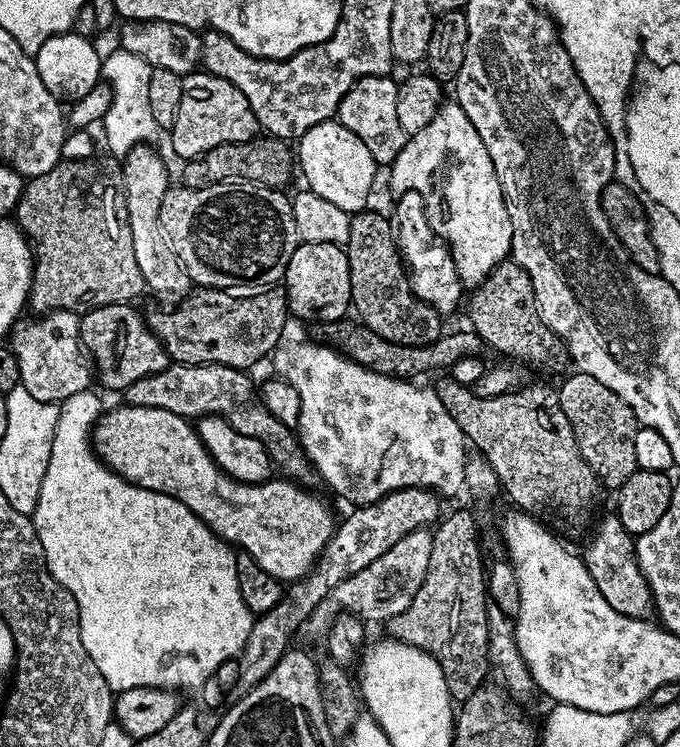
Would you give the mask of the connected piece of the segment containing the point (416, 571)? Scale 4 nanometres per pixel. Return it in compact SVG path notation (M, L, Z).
M419 528L402 542L394 542L382 558L375 562L370 562L366 570L358 570L354 578L346 578L346 582L338 582L334 590L311 614L304 623L303 635L308 635L310 639L316 640L327 637L328 630L341 612L351 612L354 616L359 616L365 622L371 620L384 620L391 622L395 616L402 614L410 602L414 602L414 594L422 590L422 582L426 582L426 570L430 570L430 552L433 550L433 540L435 535L428 528Z

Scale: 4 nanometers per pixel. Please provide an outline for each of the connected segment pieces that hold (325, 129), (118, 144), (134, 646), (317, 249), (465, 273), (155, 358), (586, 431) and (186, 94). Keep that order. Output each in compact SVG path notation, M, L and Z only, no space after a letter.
M324 120L300 136L296 144L296 160L309 191L350 214L367 209L366 204L378 165L364 142L341 125L339 120Z
M122 47L114 48L114 51L103 57L102 76L110 89L112 89L112 102L104 116L102 127L104 127L104 136L106 138L109 155L119 160L127 156L129 150L131 150L134 145L151 143L152 139L154 139L156 135L159 135L160 129L157 126L157 122L154 120L154 114L151 113L150 107L151 73L152 68L145 59L140 58L136 54L132 54L130 51L126 51L126 49Z
M95 391L79 392L66 398L59 405L58 426L54 430L54 442L50 446L50 462L46 466L46 478L42 478L42 490L38 498L36 509L32 511L32 524L36 527L38 542L42 542L42 550L46 558L46 566L50 574L78 602L80 615L80 633L82 646L86 646L86 654L94 658L98 670L102 670L102 678L117 693L131 688L166 688L181 690L180 688L200 688L211 681L216 672L228 660L235 660L244 651L244 644L250 638L250 630L254 614L242 602L242 593L238 591L238 574L236 573L236 552L225 544L220 537L204 524L194 510L190 510L181 500L170 498L161 492L146 490L138 484L122 479L117 472L113 472L96 454L92 447L91 431L102 415L100 400Z
M297 243L284 271L282 287L288 298L288 311L295 319L313 320L317 326L343 321L352 308L347 251L338 244Z
M441 103L434 118L418 133L409 135L405 148L390 167L393 193L417 191L425 200L425 213L429 225L439 239L441 236L448 243L448 248L452 251L452 260L456 263L455 275L459 276L465 285L480 284L498 265L509 259L512 251L512 223L506 210L500 179L494 170L494 162L490 162L490 154L482 138L478 138L478 130L474 130L474 122L466 118L460 104Z
M131 303L107 304L90 308L80 316L80 343L90 357L95 379L116 394L123 393L124 388L138 382L138 378L166 370L170 363L168 352L148 327L147 319L132 307Z
M579 370L573 373L562 386L559 385L559 404L570 420L575 440L590 470L605 489L619 490L626 478L638 470L635 439L640 427L639 420L633 408L624 399L618 398L618 394L614 394L608 386L598 382L598 378Z
M207 70L189 72L182 82L182 103L178 106L178 118L170 129L172 148L187 162L214 146L253 140L261 131L258 118L242 90L226 78L213 76Z

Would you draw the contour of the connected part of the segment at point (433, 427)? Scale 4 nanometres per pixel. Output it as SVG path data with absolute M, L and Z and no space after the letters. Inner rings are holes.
M327 343L324 344L296 344L289 352L280 350L274 356L274 359L276 359L276 368L280 371L277 373L290 386L296 389L298 396L301 398L301 414L298 425L300 445L303 446L304 453L310 457L313 469L319 474L319 477L321 474L325 482L338 495L345 496L348 500L356 500L352 502L360 506L372 504L375 500L380 500L383 496L388 496L391 492L396 492L400 488L430 488L433 492L444 498L454 495L460 487L463 489L466 484L464 479L464 461L466 459L464 444L466 445L466 437L462 434L458 422L454 422L454 418L450 418L446 406L442 406L435 387L428 386L428 388L419 388L416 385L419 383L409 382L407 380L396 380L392 376L383 376L374 370L370 370L366 366L362 366L358 362L354 362L335 347L329 346Z

